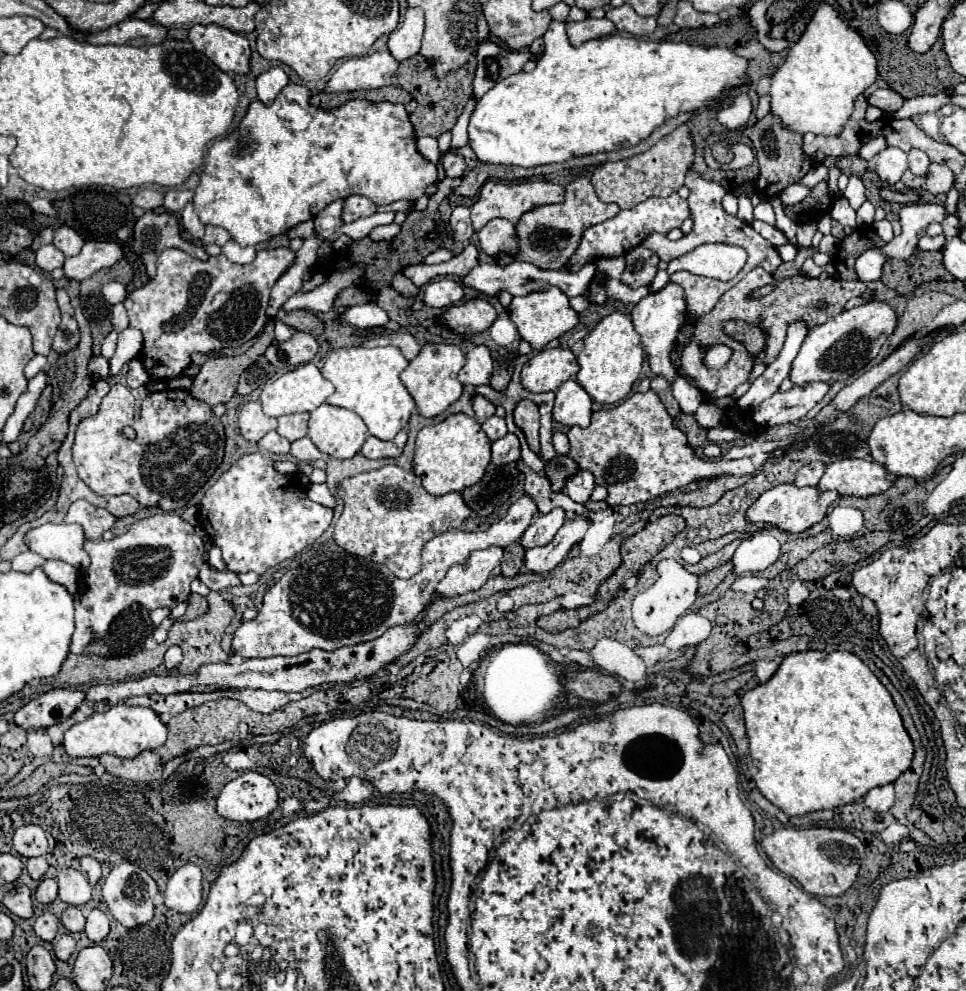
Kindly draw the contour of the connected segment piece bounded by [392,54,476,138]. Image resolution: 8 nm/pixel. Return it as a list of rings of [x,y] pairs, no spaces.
[[[414,54],[408,60],[400,62],[400,68],[396,72],[396,78],[392,78],[392,84],[412,92],[412,96],[418,100],[418,106],[416,106],[414,114],[410,116],[418,136],[438,138],[440,134],[444,134],[446,130],[450,130],[456,124],[456,118],[460,116],[464,104],[468,102],[468,98],[472,94],[474,72],[476,72],[474,56],[468,60],[468,64],[464,64],[462,68],[458,68],[454,72],[448,72],[446,76],[436,76],[432,62],[426,60],[422,54]]]

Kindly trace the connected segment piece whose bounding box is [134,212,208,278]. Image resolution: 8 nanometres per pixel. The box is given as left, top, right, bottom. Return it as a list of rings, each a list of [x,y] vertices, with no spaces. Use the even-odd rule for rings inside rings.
[[[146,212],[144,216],[140,216],[134,228],[134,250],[140,252],[150,278],[156,272],[156,256],[166,248],[180,248],[200,260],[208,260],[208,252],[204,248],[180,236],[180,224],[174,214]]]

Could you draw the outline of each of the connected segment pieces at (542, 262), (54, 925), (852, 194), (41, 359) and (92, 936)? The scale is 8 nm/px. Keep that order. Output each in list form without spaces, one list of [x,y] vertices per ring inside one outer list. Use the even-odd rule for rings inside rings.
[[[580,176],[576,180],[572,180],[570,184],[566,184],[566,194],[564,200],[558,204],[544,204],[538,208],[528,210],[526,214],[522,214],[520,222],[514,224],[516,230],[516,238],[518,238],[518,252],[510,254],[510,252],[500,252],[496,256],[496,264],[500,266],[508,266],[512,262],[530,262],[542,270],[560,270],[568,266],[568,258],[578,250],[582,234],[588,226],[592,224],[600,224],[610,216],[618,214],[618,206],[616,204],[606,204],[600,202],[598,196],[594,194],[594,188],[590,184],[588,178]]]
[[[44,912],[36,918],[34,922],[34,932],[36,936],[40,936],[44,942],[52,942],[54,936],[58,934],[58,918],[50,912]]]
[[[850,174],[850,182],[848,182],[848,188],[844,190],[844,196],[848,198],[848,202],[850,202],[850,206],[854,210],[858,210],[862,206],[862,202],[866,200],[866,196],[864,196],[864,184],[862,184],[862,180],[860,180],[858,174]]]
[[[36,354],[28,364],[26,364],[26,370],[24,370],[24,374],[26,374],[26,378],[32,378],[32,376],[36,376],[40,370],[44,370],[44,366],[46,366],[46,356],[40,356],[40,354]]]
[[[98,908],[90,910],[90,912],[88,912],[88,918],[86,918],[86,930],[84,930],[84,932],[86,932],[88,940],[100,942],[100,940],[106,938],[108,932],[110,932],[108,916],[106,916],[102,910],[98,910]]]

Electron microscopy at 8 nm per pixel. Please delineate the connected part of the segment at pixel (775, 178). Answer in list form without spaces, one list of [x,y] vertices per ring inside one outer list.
[[[766,114],[754,126],[746,126],[744,134],[752,140],[752,148],[756,152],[756,160],[760,164],[760,176],[756,180],[756,192],[770,198],[780,194],[786,186],[798,182],[814,164],[802,152],[802,134],[788,130],[776,114]]]

